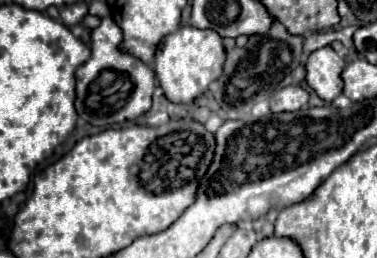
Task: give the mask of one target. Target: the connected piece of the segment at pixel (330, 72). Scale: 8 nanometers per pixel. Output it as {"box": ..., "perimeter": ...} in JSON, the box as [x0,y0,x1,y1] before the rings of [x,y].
{"box":[306,48,346,102],"perimeter":[[[330,48],[314,50],[306,60],[306,82],[316,90],[316,94],[332,102],[336,96],[342,94],[342,70],[346,62]]]}

